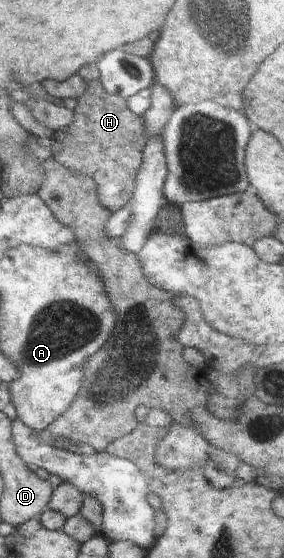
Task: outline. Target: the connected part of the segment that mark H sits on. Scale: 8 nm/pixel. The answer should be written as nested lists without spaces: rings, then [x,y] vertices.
[[[99,80],[88,82],[77,101],[73,124],[55,137],[51,155],[66,169],[92,177],[100,205],[110,213],[118,211],[129,203],[136,187],[136,175],[147,143],[146,135],[142,137],[144,121],[128,110],[126,100],[117,94],[108,94]]]

